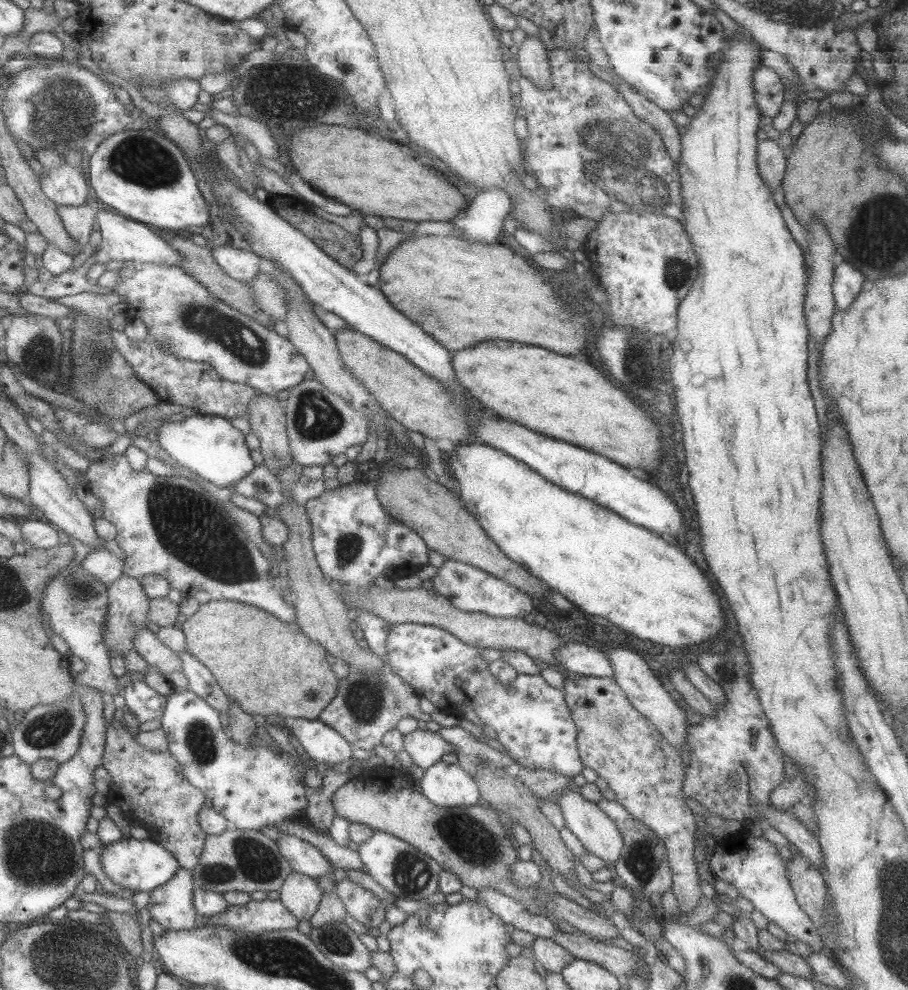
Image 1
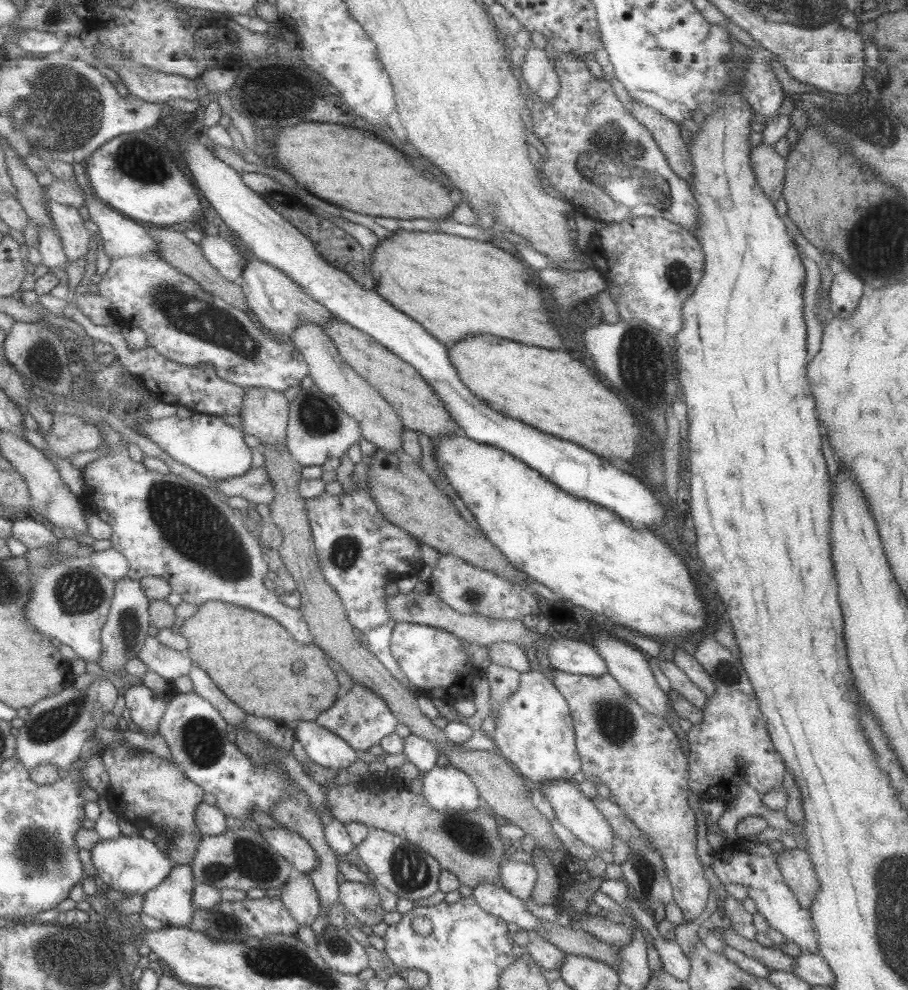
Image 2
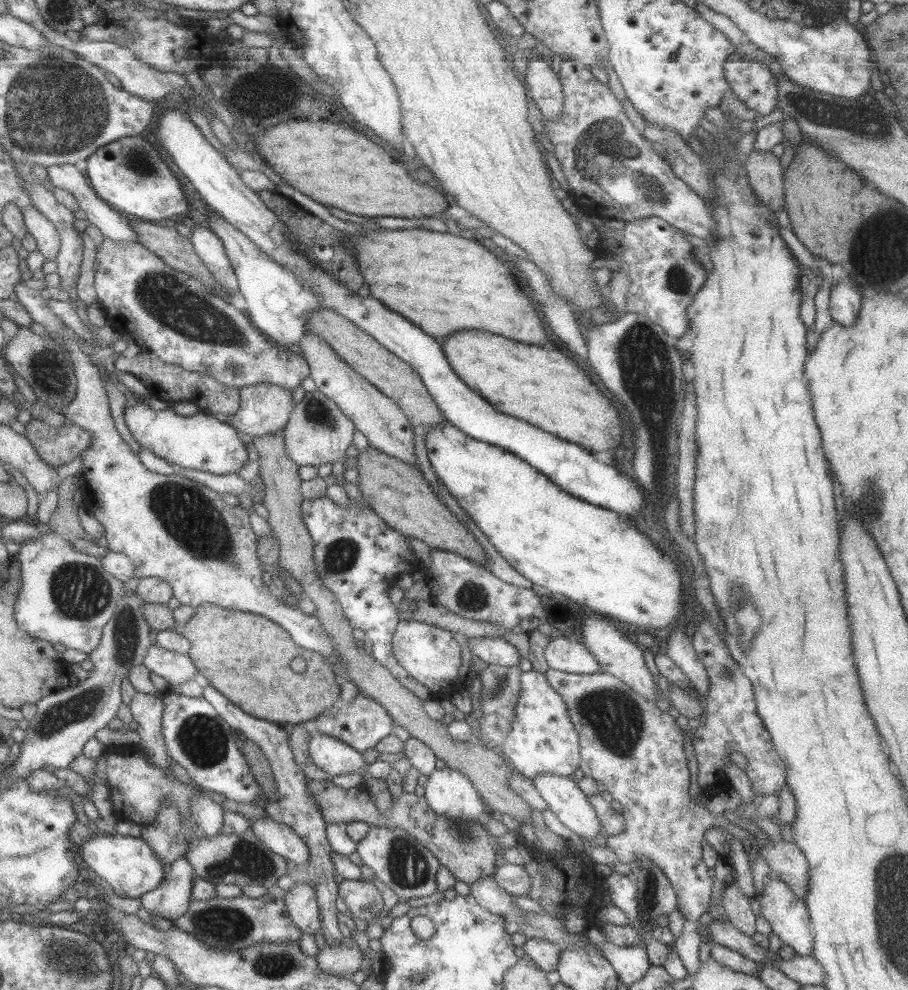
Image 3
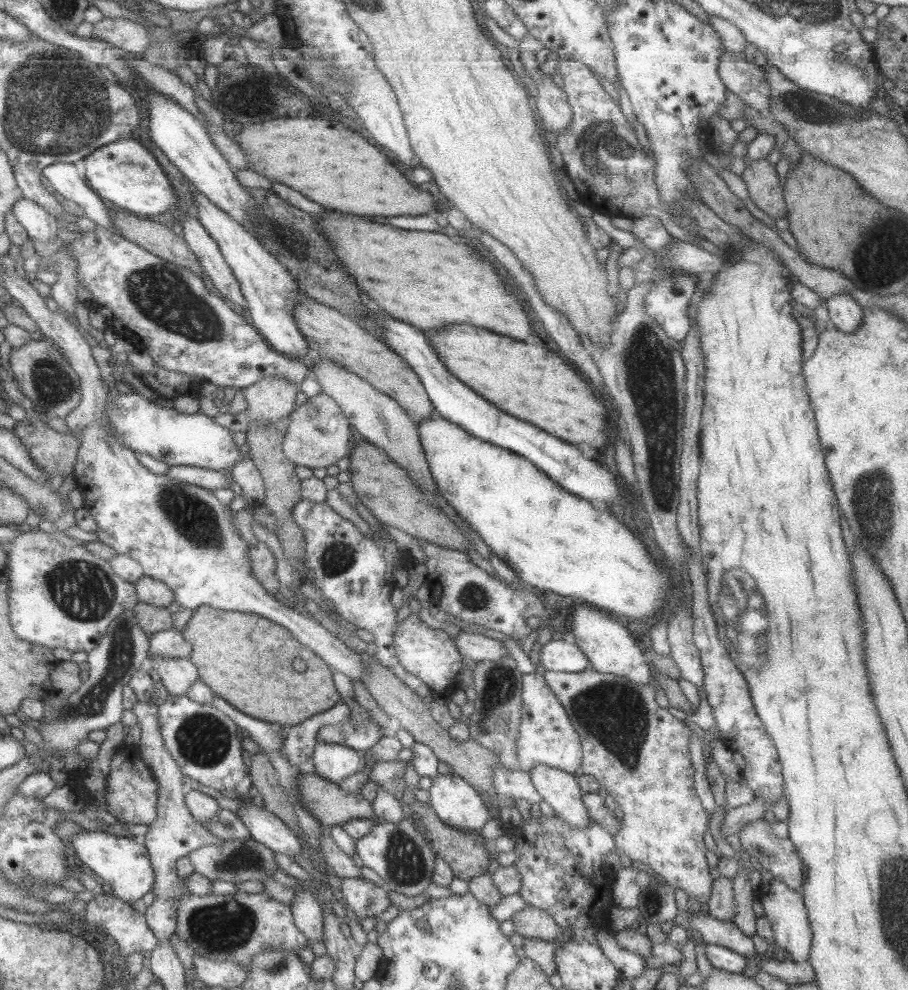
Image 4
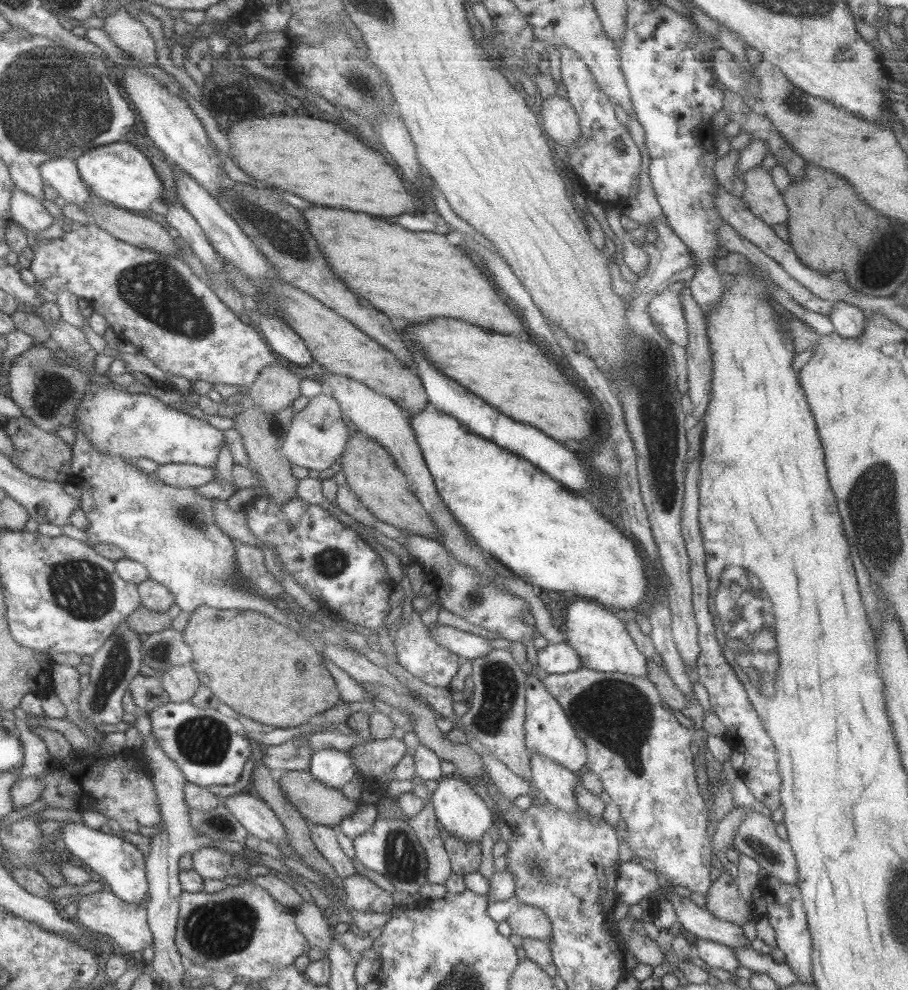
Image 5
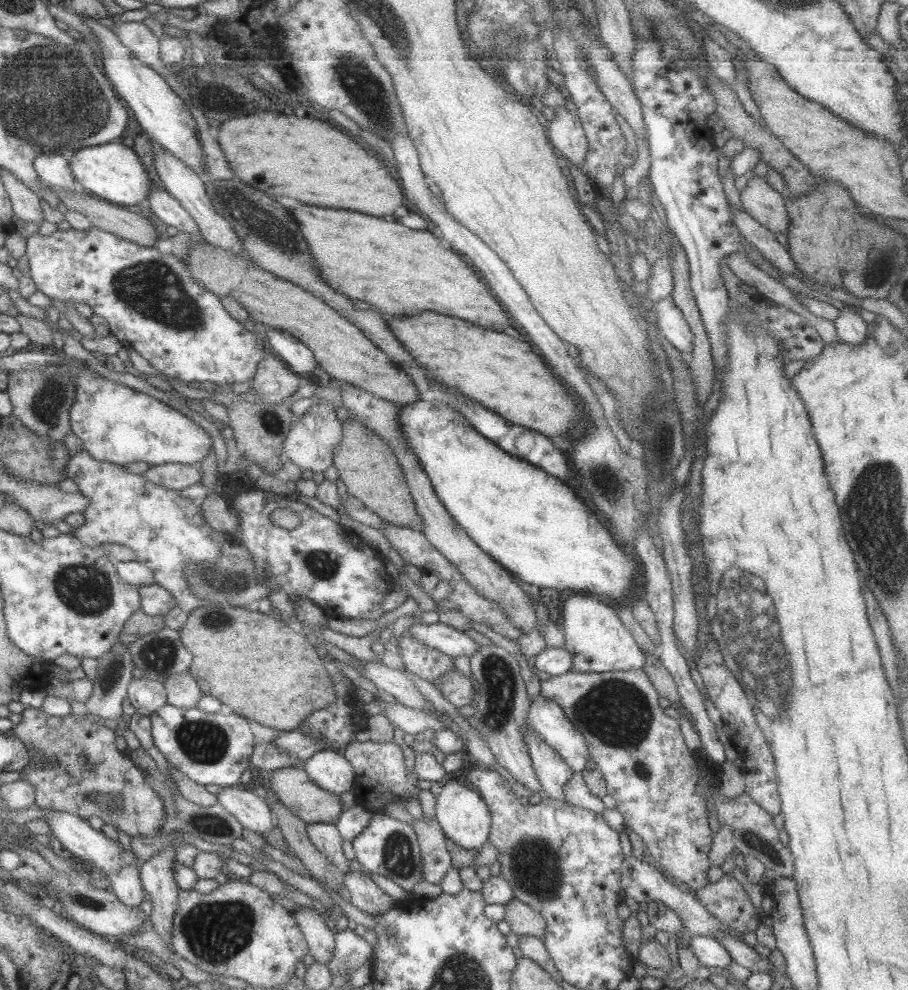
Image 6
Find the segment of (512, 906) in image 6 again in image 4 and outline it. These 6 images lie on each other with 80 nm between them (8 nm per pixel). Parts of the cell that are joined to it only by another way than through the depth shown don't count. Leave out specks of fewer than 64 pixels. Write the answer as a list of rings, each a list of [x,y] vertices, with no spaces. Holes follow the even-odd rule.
[[[526,905],[515,912],[512,917],[514,932],[525,938],[554,942],[562,938],[561,929],[557,923],[537,907]]]

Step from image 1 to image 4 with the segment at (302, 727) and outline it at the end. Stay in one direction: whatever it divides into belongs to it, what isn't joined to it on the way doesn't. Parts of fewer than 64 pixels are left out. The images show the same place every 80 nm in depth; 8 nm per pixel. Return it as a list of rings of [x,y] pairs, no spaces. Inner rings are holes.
[[[317,740],[312,753],[312,763],[316,775],[337,785],[347,776],[365,768],[362,751],[337,744],[319,743]]]

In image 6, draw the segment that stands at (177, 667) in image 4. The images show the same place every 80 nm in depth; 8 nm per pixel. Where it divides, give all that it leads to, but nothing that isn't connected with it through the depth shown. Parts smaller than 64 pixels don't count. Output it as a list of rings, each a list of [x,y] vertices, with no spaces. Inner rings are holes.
[[[188,673],[174,674],[164,684],[166,702],[177,708],[193,708],[202,695],[199,685]]]

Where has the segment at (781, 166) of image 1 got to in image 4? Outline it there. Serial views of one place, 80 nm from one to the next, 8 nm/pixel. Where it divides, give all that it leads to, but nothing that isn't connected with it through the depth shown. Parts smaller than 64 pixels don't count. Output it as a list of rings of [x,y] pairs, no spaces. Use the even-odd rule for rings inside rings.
[[[766,158],[752,160],[745,164],[740,177],[746,185],[749,198],[759,210],[774,219],[786,216],[782,185],[777,179],[775,165],[769,164]]]

